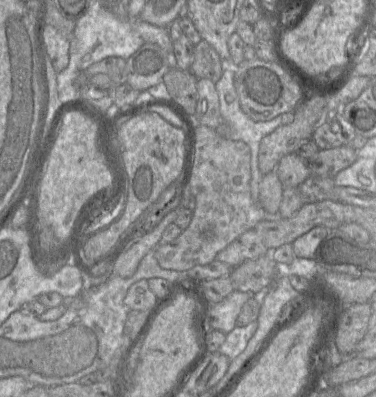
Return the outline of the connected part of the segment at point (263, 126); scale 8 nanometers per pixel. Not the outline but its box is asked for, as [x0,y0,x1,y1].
[215,65,294,203]

